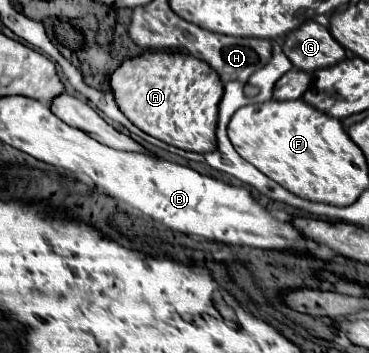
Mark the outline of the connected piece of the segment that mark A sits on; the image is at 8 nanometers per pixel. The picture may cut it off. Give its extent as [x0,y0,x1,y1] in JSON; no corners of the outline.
[111,52,223,154]

